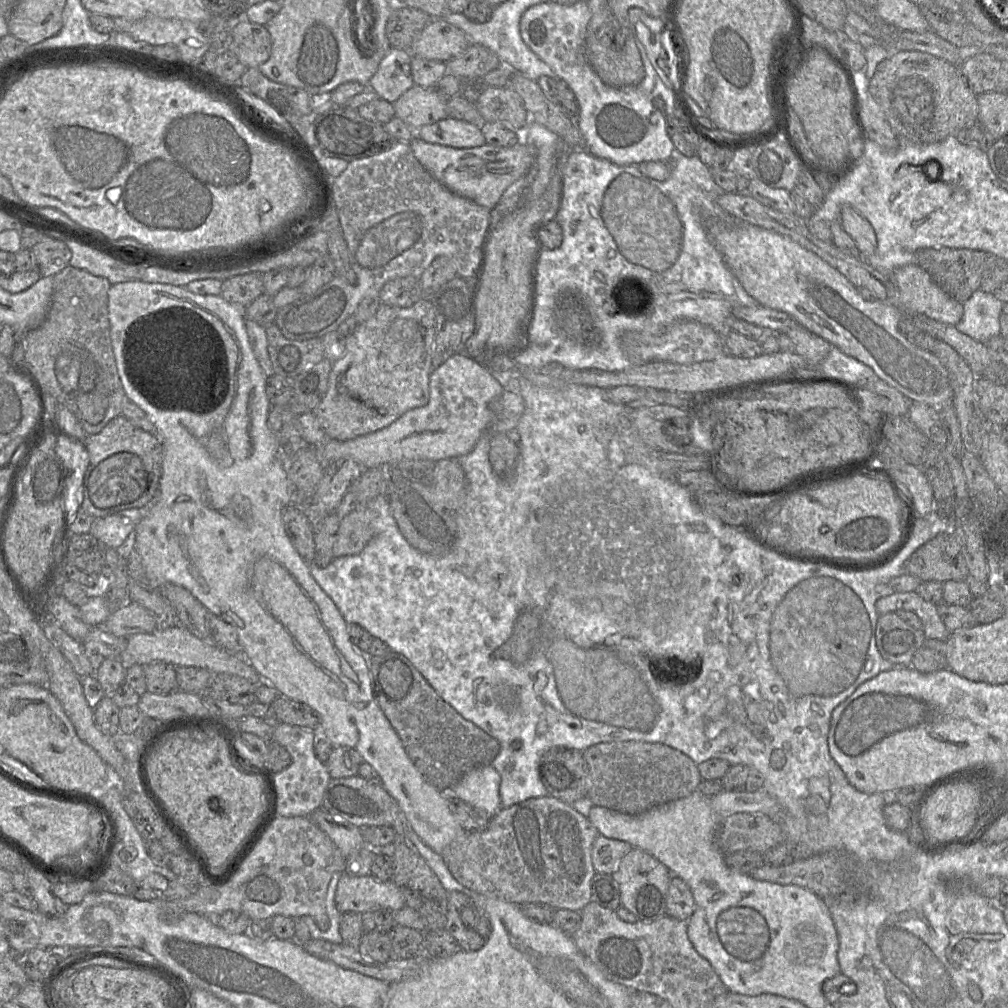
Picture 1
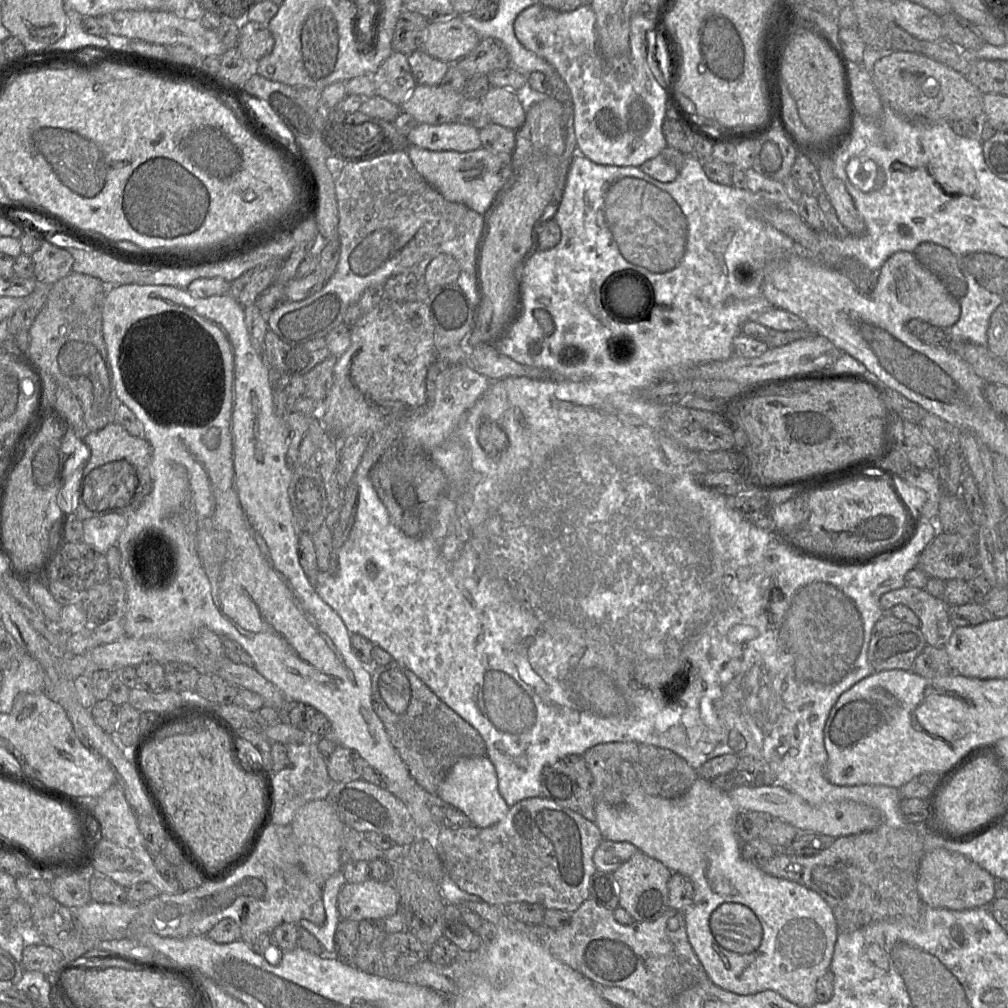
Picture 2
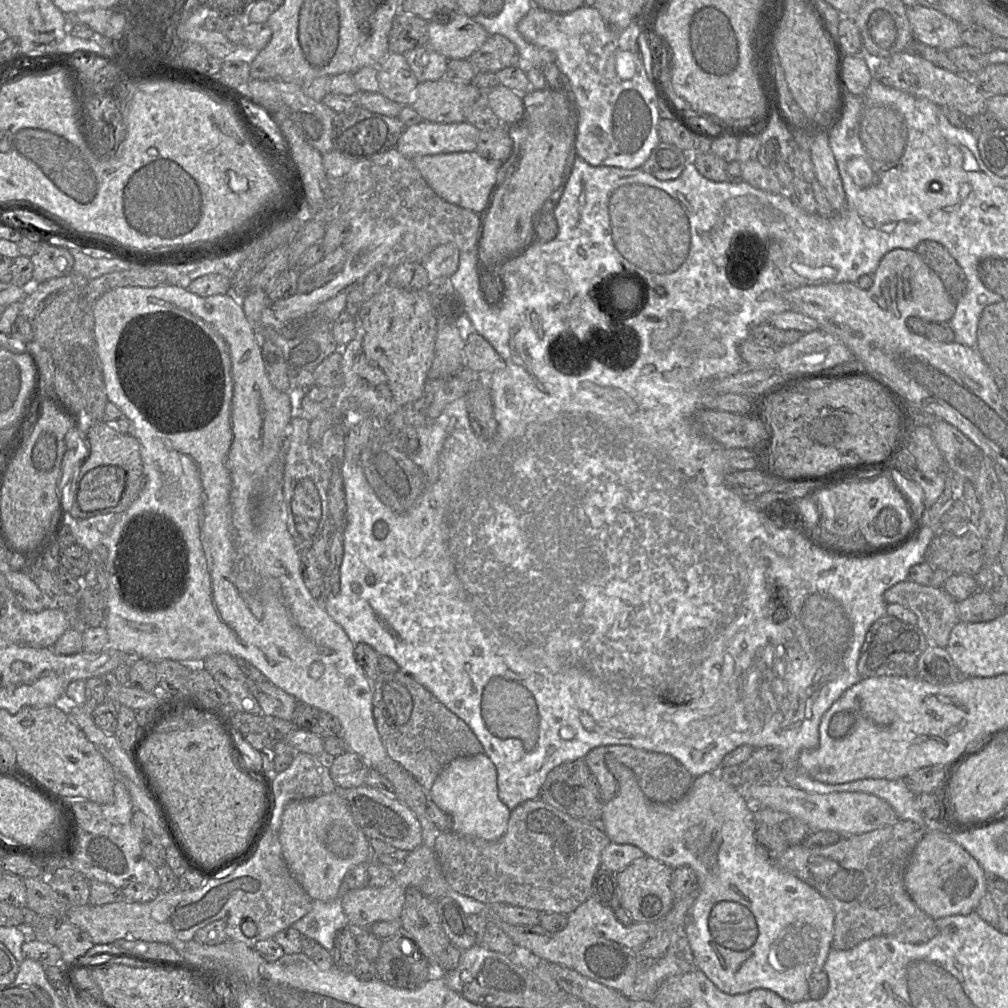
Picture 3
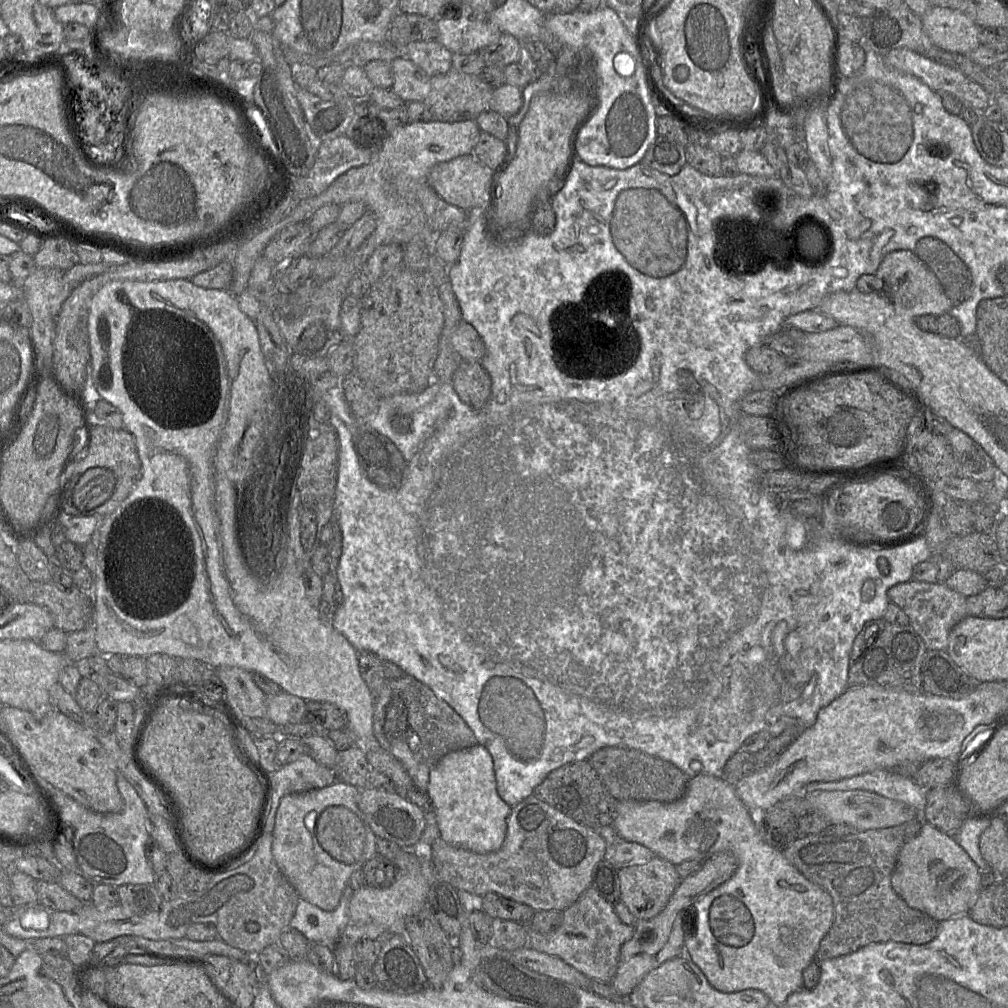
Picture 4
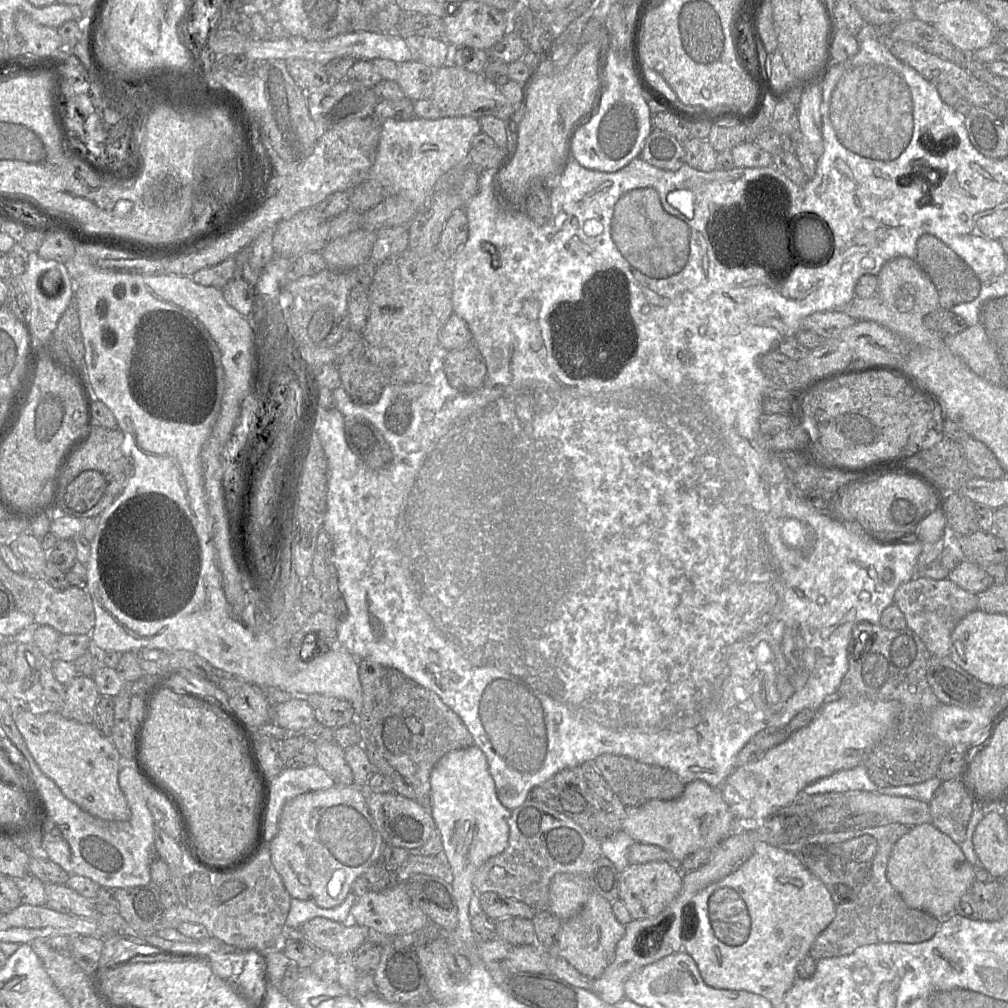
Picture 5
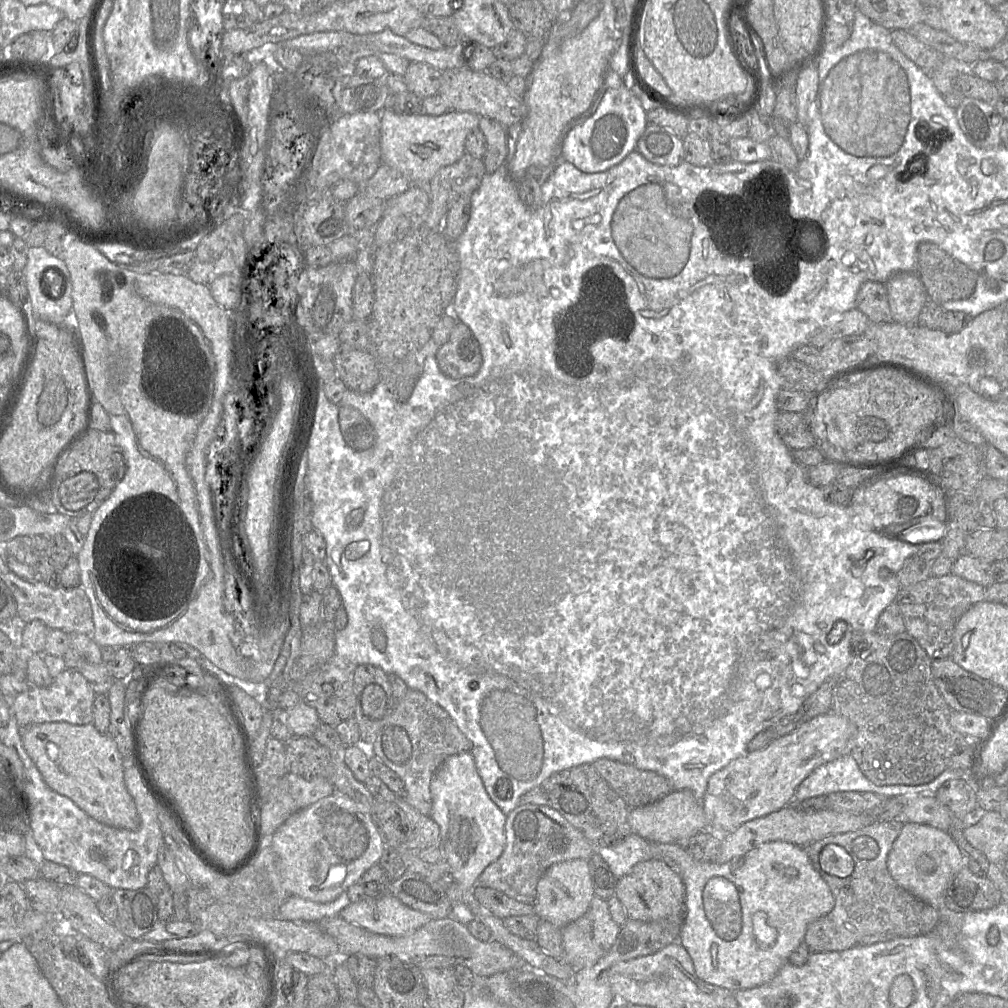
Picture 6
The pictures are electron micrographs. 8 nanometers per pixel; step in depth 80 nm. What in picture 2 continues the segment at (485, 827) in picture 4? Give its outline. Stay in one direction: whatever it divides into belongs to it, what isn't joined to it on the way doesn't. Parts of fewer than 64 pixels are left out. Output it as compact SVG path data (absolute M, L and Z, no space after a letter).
M487 756L468 757L457 761L441 783L436 796L442 802L465 813L473 826L481 828L500 822L509 810L499 794L495 767Z

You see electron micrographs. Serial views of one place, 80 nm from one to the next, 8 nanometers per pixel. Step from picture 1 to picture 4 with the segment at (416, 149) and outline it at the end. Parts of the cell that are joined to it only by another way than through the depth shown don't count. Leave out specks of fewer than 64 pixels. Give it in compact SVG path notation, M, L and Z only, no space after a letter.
M468 154L435 165L428 174L427 183L447 203L469 211L483 206L497 174L498 168L490 169L473 154Z

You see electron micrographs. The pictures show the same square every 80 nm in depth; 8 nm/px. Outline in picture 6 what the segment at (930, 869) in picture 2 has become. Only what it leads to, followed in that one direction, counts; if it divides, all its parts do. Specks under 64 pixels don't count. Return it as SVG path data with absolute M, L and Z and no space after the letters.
M905 821L888 854L887 866L899 886L938 909L942 915L947 911L944 908L946 890L955 876L967 867L969 860L949 832L927 824Z

